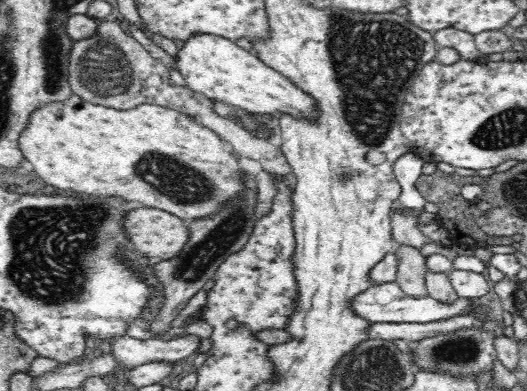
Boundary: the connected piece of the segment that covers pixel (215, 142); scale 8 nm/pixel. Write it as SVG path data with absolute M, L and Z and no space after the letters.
M72 93L66 100L46 103L32 111L18 144L23 158L48 185L96 196L122 196L138 200L142 207L158 208L189 223L210 218L244 190L246 173L238 168L235 152L218 133L194 121L190 115L156 104L131 109L92 104Z

